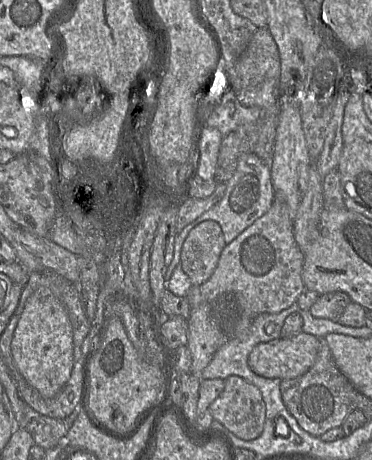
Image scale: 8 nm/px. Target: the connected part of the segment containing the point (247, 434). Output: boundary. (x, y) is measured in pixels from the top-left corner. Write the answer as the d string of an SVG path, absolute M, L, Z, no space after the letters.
M232 375L210 405L214 420L238 438L250 441L258 438L265 423L265 402L260 390L243 378Z

